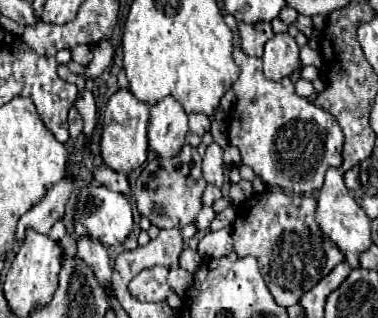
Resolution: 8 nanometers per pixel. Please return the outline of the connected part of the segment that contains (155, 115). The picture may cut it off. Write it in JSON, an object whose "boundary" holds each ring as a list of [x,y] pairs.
{"boundary":[[[167,96],[151,106],[147,130],[149,150],[157,152],[163,158],[173,158],[185,144],[185,134],[187,134],[187,114],[175,98]]]}

